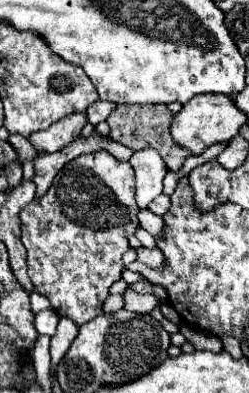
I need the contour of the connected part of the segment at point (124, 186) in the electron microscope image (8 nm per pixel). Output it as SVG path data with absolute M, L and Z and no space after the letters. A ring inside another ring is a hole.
M107 150L77 156L55 176L49 192L21 210L21 244L27 250L29 278L59 316L85 324L101 314L109 286L121 278L121 256L129 250L129 236L135 234L139 206L135 204L135 178L129 162L119 162Z

